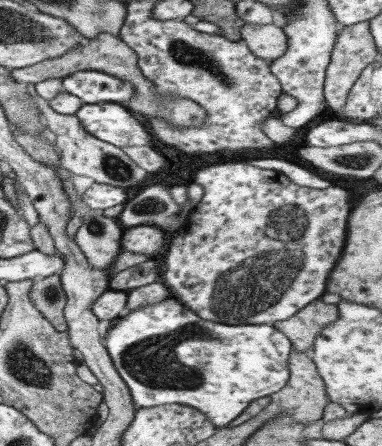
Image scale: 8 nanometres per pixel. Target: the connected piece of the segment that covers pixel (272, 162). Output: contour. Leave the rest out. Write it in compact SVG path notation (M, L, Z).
M260 157L254 158L248 163L259 167L260 169L278 171L278 173L286 175L293 183L300 186L311 187L312 189L326 189L326 187L330 185L328 181L320 179L320 177L322 177L320 173L309 171L308 169L298 166L297 164L292 163L292 161L286 161L285 159Z

